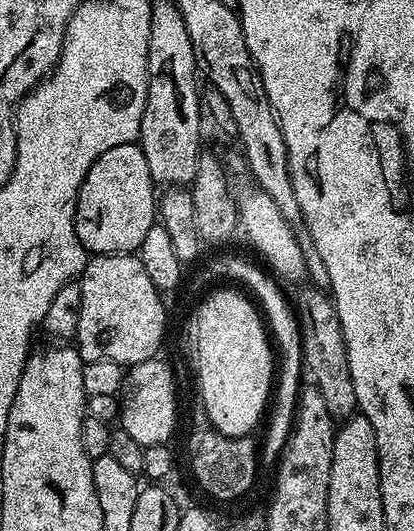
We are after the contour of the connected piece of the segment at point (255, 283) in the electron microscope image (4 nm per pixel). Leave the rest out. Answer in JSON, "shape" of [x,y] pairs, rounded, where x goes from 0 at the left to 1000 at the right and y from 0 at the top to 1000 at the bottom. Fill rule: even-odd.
{"shape":[[[531,480],[505,499],[502,525],[512,531],[512,537],[539,529],[563,542],[587,544],[604,552],[606,561],[623,573],[626,584],[652,618],[655,637],[671,655],[671,712],[662,721],[662,750],[652,759],[652,780],[643,789],[647,814],[638,819],[638,838],[633,831],[633,840],[623,849],[626,878],[657,883],[676,870],[676,855],[684,853],[686,840],[696,836],[696,817],[705,812],[705,787],[715,783],[715,746],[725,742],[729,727],[729,716],[725,716],[725,699],[729,706],[729,663],[725,659],[720,603],[698,565],[693,571],[686,565],[684,552],[676,550],[674,537],[679,539],[679,535],[626,493],[618,495],[606,495],[604,490],[587,488],[580,480]]]}

